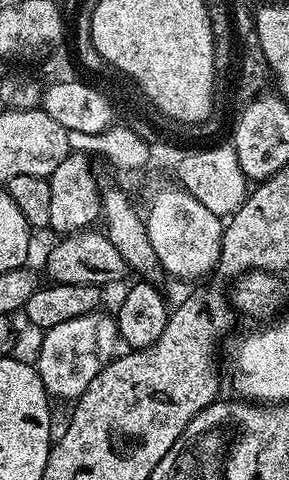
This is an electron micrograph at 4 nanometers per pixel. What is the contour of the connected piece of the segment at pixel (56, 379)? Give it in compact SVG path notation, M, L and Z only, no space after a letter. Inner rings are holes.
M97 310L82 314L82 318L74 318L70 322L62 322L62 326L54 326L43 333L44 341L40 344L40 353L34 359L36 373L42 378L42 386L48 391L53 401L68 400L75 402L81 394L94 382L104 367L117 355L118 333L116 330L116 317L111 311Z

